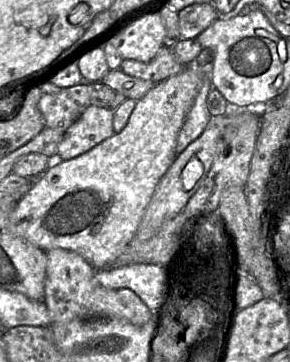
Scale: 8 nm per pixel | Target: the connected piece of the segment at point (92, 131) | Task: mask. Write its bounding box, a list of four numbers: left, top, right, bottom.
[57,105,115,159]

